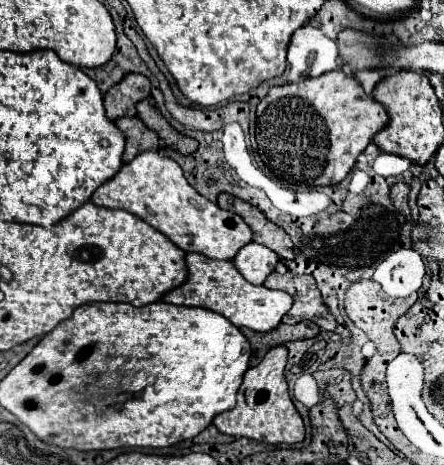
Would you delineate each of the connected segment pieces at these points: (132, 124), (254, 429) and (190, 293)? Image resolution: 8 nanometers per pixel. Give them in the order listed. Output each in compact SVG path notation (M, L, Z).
M137 116L135 118L117 118L115 124L125 134L123 162L131 162L137 154L141 154L145 150L159 148L159 136L153 130L149 130Z
M281 344L271 348L255 368L249 368L237 392L237 406L229 412L221 412L215 416L213 424L217 426L217 430L229 436L237 436L237 438L243 436L243 438L251 438L251 440L259 440L267 444L301 442L305 436L305 428L289 396L285 364L287 364L287 348Z
M189 252L185 256L185 262L187 262L187 270L189 270L187 280L181 286L169 290L161 298L163 302L177 304L177 306L183 304L183 306L207 308L207 310L213 310L213 312L225 316L237 328L245 326L245 328L251 328L257 332L273 330L281 322L281 316L293 304L293 298L289 298L289 294L285 294L285 292L249 284L229 260L211 260L211 258L205 258L203 254Z

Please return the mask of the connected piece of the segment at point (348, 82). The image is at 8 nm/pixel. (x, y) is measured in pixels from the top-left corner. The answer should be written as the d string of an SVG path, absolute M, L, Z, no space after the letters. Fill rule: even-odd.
M333 70L317 78L303 78L295 84L273 86L269 90L269 94L257 106L257 148L261 160L279 180L301 188L319 188L341 182L353 168L357 154L365 150L371 138L385 124L387 124L385 108L369 94L365 94L365 90L361 90L361 84L353 76L347 76L341 70Z

